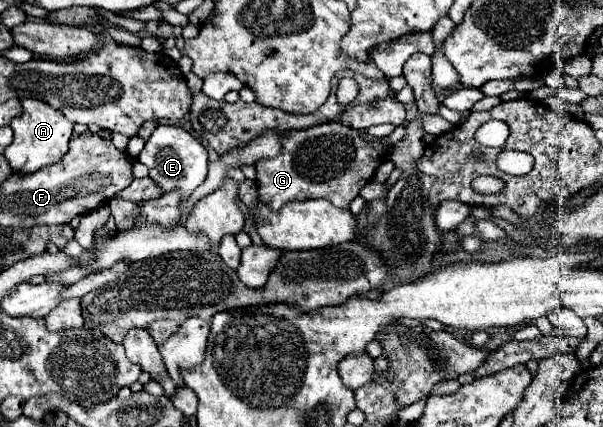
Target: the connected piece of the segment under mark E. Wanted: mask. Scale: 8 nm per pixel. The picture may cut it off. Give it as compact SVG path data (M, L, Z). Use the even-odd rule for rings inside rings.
M158 125L150 139L146 141L144 149L140 151L138 161L150 167L150 177L162 187L162 193L180 189L184 197L190 197L190 193L206 179L208 173L208 153L204 145L182 127Z

